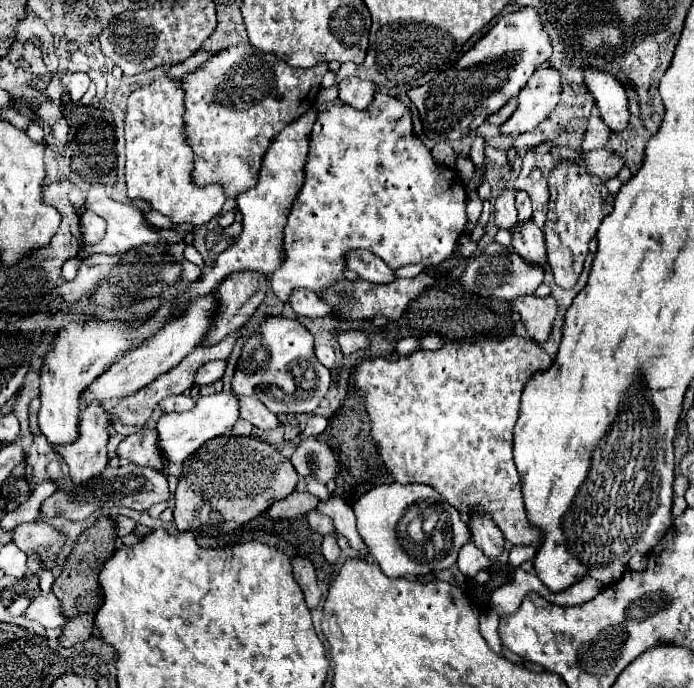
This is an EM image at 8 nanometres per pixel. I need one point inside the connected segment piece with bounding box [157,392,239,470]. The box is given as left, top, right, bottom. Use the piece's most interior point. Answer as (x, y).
(180, 435)

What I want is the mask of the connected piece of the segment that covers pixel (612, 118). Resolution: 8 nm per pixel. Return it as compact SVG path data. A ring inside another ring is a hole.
M585 70L585 82L589 92L597 100L597 108L601 118L613 132L621 132L629 124L629 108L627 108L627 92L625 88L607 72L601 70Z

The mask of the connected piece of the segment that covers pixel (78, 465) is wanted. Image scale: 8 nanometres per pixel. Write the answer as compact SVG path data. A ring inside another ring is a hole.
M87 404L81 412L79 438L75 444L61 446L57 452L65 458L73 484L101 474L107 468L107 440L109 440L109 412L103 404Z

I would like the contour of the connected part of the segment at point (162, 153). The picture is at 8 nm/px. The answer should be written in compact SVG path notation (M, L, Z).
M157 78L151 86L141 86L129 96L125 112L127 196L149 202L153 210L175 224L189 222L193 226L203 226L213 216L221 214L225 192L219 184L209 184L205 188L193 184L193 150L183 136L183 114L183 90L175 80Z

